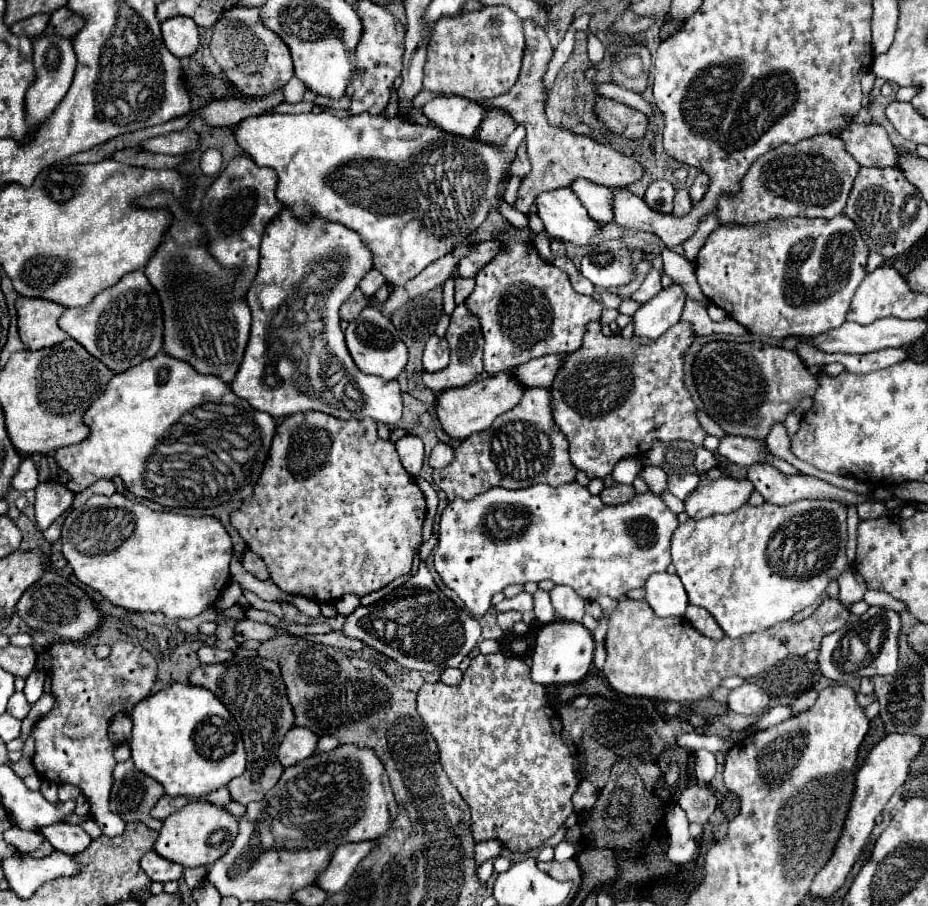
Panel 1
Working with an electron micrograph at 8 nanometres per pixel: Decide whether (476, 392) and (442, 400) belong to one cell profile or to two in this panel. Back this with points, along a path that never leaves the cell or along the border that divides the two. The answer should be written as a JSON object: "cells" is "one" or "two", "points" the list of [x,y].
{"cells":"one","points":[[459,393]]}

